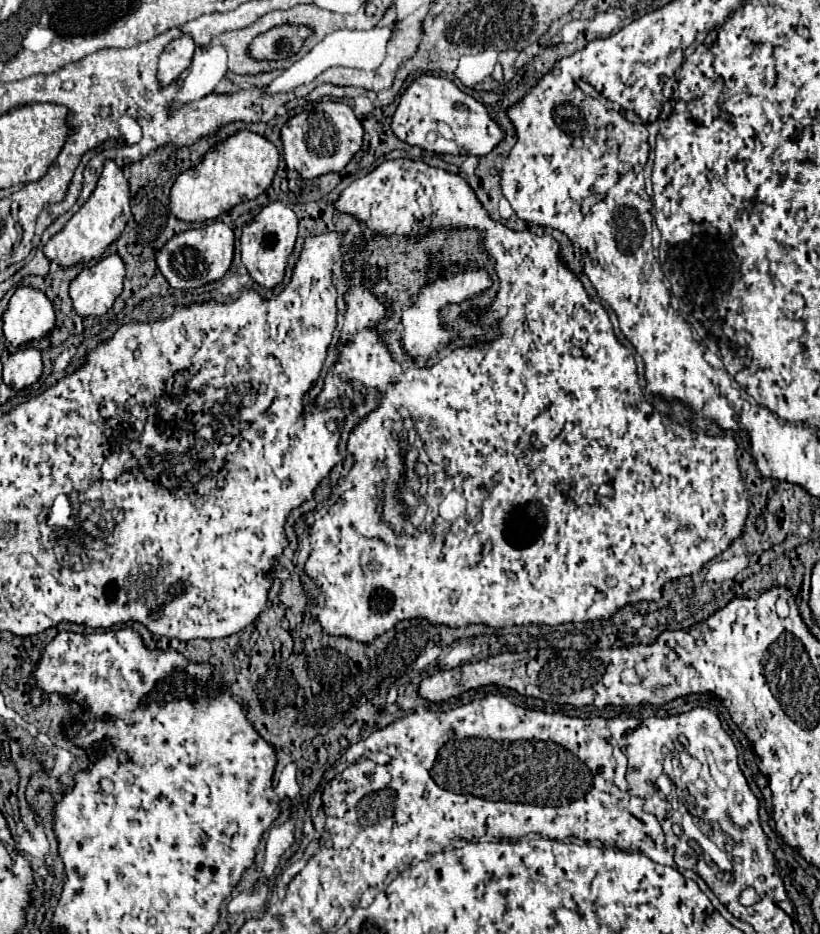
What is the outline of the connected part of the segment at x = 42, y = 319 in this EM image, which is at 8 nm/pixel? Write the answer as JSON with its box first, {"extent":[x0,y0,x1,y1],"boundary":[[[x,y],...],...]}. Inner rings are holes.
{"extent":[2,285,54,345],"boundary":[[[20,285],[2,317],[4,337],[12,345],[42,339],[54,329],[54,307],[50,299],[36,287]]]}

